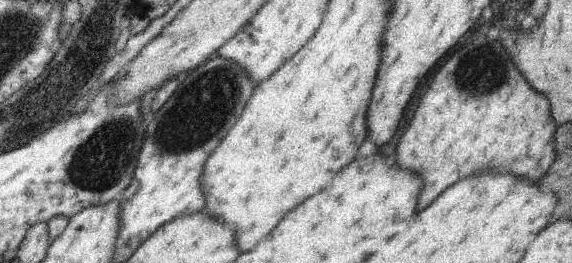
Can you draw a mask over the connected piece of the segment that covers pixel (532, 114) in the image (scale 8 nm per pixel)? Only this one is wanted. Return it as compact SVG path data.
M477 37L461 45L433 75L413 121L399 137L395 161L419 175L423 187L417 211L425 209L447 185L471 173L511 173L535 181L555 159L555 123L547 113L547 99L533 93L509 63L497 41Z

